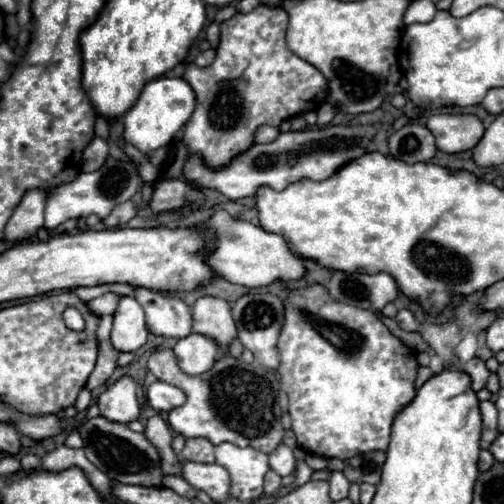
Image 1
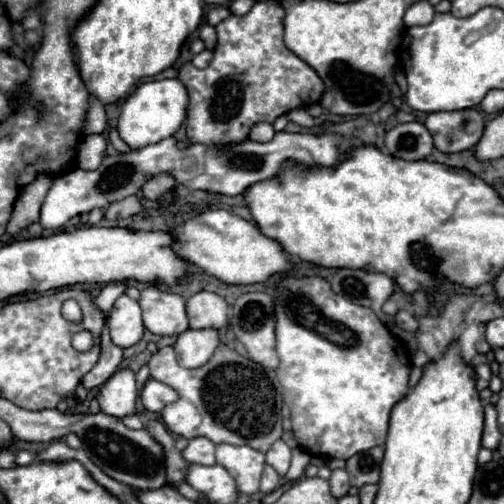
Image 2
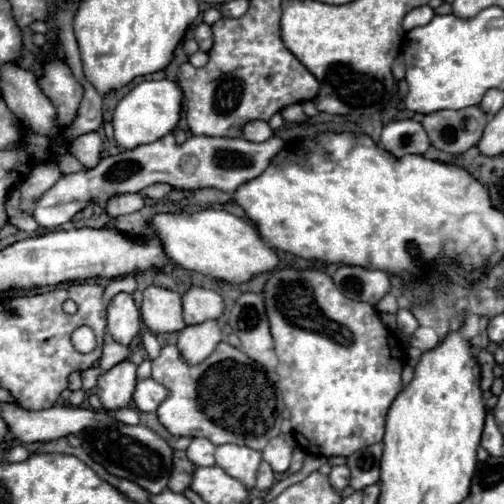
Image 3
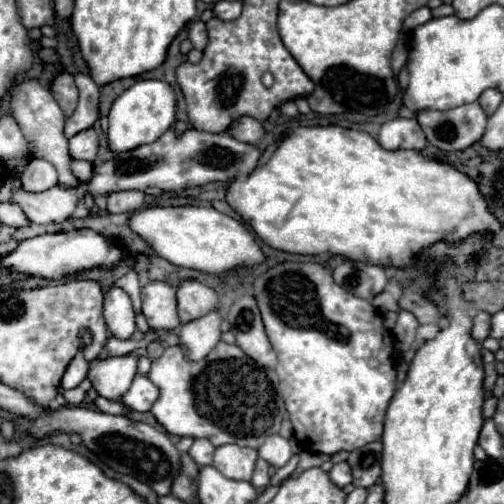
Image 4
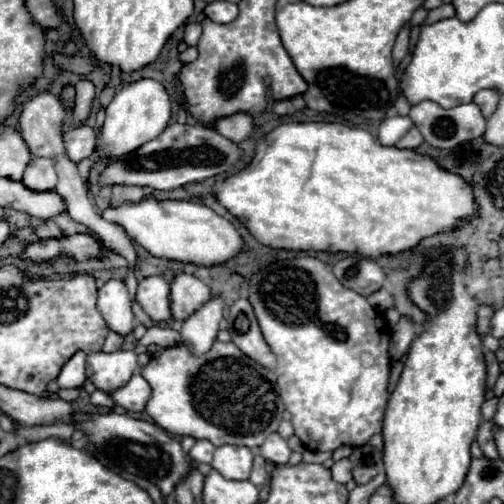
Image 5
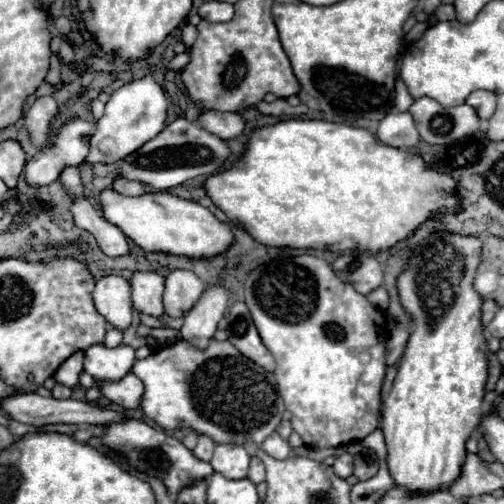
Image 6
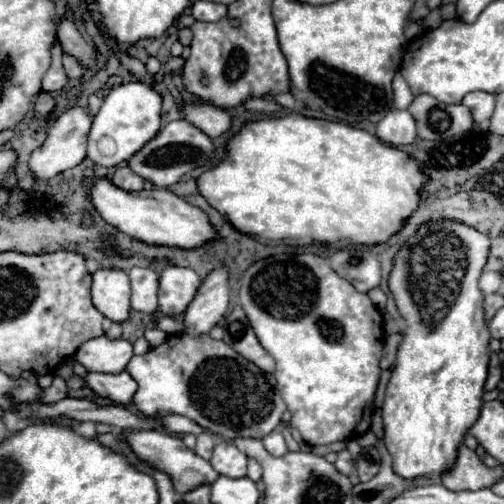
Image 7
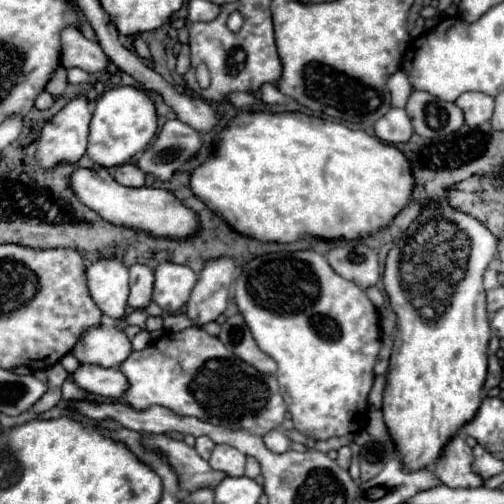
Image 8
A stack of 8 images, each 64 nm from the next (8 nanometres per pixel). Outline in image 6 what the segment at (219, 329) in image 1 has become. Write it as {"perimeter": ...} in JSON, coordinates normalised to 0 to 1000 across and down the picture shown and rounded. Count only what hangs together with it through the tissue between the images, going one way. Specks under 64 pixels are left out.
{"perimeter":[[[345,536],[329,548],[325,611],[341,631],[361,631],[405,583],[409,563],[381,536]]]}

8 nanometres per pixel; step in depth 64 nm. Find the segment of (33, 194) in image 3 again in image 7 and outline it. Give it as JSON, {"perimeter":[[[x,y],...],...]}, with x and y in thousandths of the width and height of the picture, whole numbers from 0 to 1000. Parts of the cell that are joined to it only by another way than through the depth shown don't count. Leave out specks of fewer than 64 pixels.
{"perimeter":[[[143,214],[143,218],[127,222],[99,254],[91,282],[75,298],[67,298],[60,310],[56,329],[60,329],[60,341],[67,345],[67,353],[99,357],[111,345],[155,329],[171,313],[171,274],[175,274],[179,254],[183,254],[183,234],[175,234],[175,222],[167,214]]]}

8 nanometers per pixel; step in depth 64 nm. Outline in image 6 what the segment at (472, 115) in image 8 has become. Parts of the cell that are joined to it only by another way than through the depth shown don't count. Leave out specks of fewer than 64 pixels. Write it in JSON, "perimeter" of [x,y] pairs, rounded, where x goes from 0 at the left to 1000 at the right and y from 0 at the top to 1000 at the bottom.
{"perimeter":[[[944,179],[944,183],[937,183],[937,190],[929,190],[925,202],[944,214],[948,230],[956,238],[968,238],[976,230],[976,222],[984,218],[984,187],[968,183],[968,179]]]}

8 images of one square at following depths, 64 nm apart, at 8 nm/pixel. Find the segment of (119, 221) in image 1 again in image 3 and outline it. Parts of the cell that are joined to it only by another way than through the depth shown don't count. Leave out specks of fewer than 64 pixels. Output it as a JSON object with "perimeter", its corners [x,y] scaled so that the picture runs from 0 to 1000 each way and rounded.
{"perimeter":[[[246,385],[246,389],[226,389],[222,397],[214,397],[210,405],[210,425],[218,433],[230,429],[246,429],[246,425],[262,425],[274,421],[286,409],[286,393],[278,385]]]}

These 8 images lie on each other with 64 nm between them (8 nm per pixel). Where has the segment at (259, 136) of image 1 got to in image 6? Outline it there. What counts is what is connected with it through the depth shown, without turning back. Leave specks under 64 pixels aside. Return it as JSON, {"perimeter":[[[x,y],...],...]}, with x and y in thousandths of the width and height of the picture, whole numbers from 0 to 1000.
{"perimeter":[[[401,222],[397,242],[409,250],[413,262],[460,278],[472,274],[484,262],[484,234],[476,226],[456,226],[456,222]]]}

